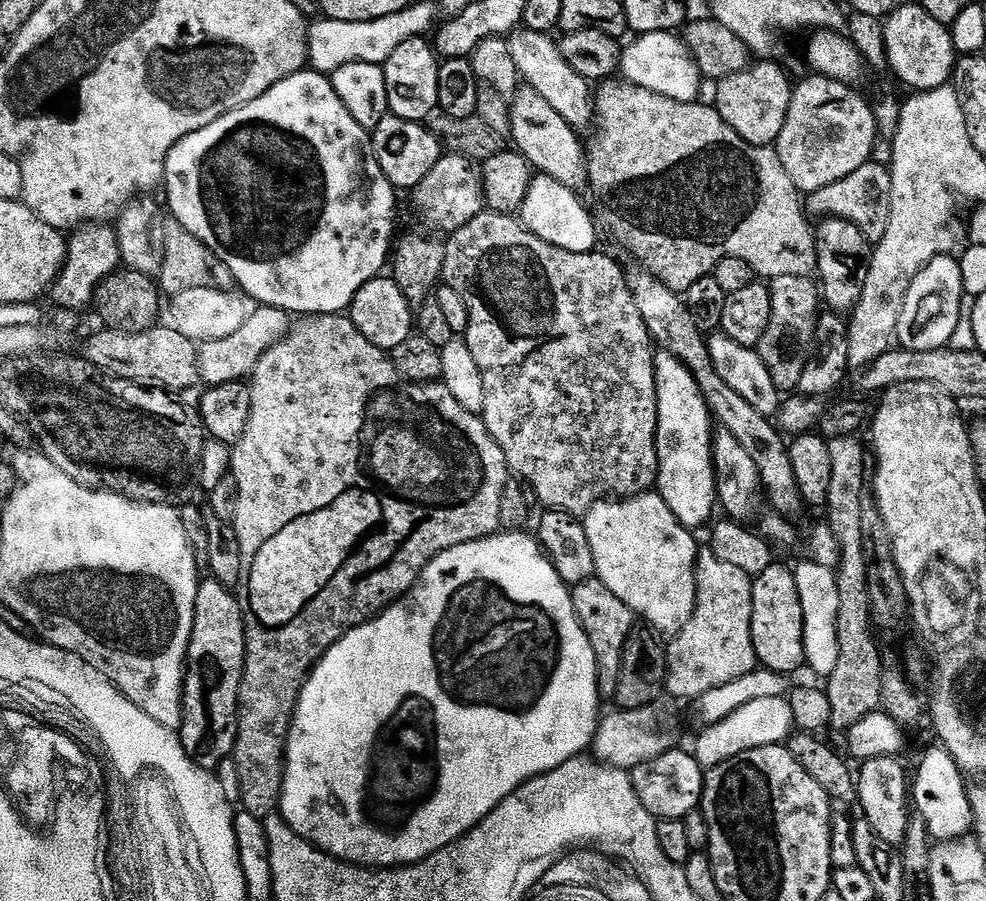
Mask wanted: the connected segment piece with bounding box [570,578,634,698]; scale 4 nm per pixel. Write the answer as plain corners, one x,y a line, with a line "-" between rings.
595,578
575,585
570,592
570,602
574,606
576,617
580,619
584,632
590,638
593,650
596,651
601,693
605,697
612,698
620,682
624,644
634,632
632,630
634,613
626,606
625,602
622,602
621,598
616,598
602,581

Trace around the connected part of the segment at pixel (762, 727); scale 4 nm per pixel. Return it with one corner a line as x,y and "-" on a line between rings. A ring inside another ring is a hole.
784,696
754,698
726,719
704,728
705,732
697,738
694,747
696,761
701,768
711,770
746,750
784,744
793,735
795,724
791,703

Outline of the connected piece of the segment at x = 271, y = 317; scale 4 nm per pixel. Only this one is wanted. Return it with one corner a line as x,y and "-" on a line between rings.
257,307
256,313
230,337
218,341
205,340
199,345
200,349
200,378
205,385
235,384
251,377
256,369
256,363
284,337
290,327
289,313
279,307

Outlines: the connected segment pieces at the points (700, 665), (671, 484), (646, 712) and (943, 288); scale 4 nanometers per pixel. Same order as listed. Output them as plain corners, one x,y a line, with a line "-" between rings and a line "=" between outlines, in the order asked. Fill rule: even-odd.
704,546
699,549
696,557
696,609
690,620
686,622
685,628
675,635
674,639
669,643
673,644
668,648
668,692
670,695
677,696
680,700
693,700
693,702
696,702
706,695
708,691
726,686
727,683
732,683
758,668
756,651
754,650
754,638
752,637
752,582
753,577
751,575
743,572
742,569
732,568
729,562
724,562
721,558
716,557
711,547
=
667,350
655,353
657,426
655,435
654,464
658,466
658,485
656,490
670,506
670,510
690,530
702,525
712,514
718,500
716,487
715,460
712,459
711,441
714,428
711,428
712,418
708,403
700,393
698,382
692,377
692,371
677,356
=
649,702
638,709
612,710
601,719
594,741
595,759
611,764
613,768
633,770
641,764
647,766
662,754
673,751
680,740
680,724
672,712
=
938,254
933,260
929,260
927,264
923,265
916,274
920,280
913,276
911,282
916,288
909,284
908,293
905,295
908,300
912,300
912,312
916,312
916,316
912,316
912,320
920,320
920,324
924,324
924,332
920,331
920,340
908,340
908,336
904,336
900,344
905,349
912,349
919,353
951,345
953,343
952,323
960,316
960,299
965,299
966,296
960,261
955,255
-
920,308
924,308
924,311
920,312

